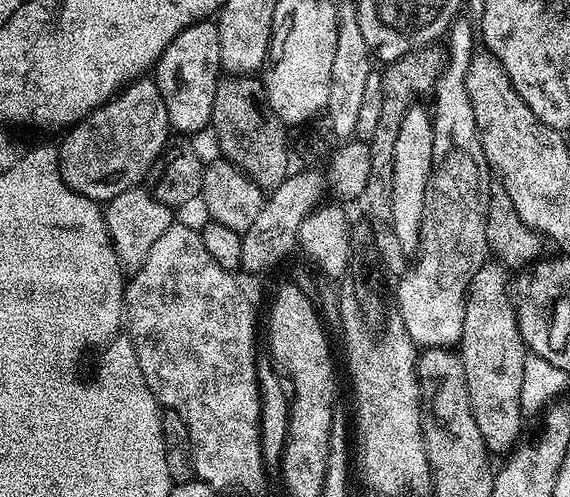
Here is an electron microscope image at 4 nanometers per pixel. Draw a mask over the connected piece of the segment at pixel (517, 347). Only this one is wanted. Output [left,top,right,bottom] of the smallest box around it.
[460,261,528,457]

